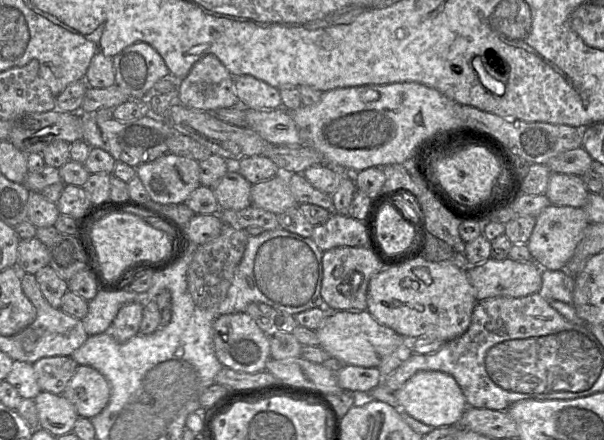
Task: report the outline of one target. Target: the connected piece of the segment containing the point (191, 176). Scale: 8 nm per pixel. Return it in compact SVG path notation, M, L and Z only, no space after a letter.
M165 153L136 167L150 199L160 204L186 203L200 184L199 162Z

